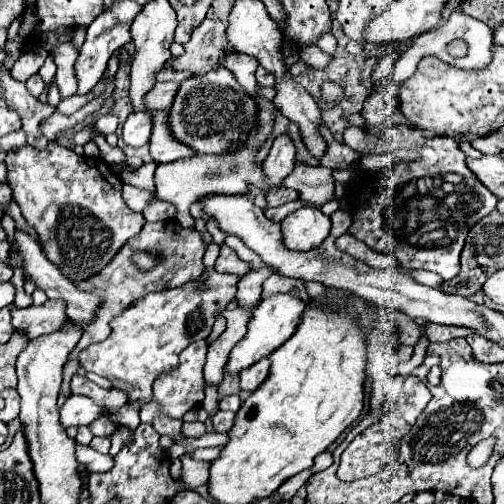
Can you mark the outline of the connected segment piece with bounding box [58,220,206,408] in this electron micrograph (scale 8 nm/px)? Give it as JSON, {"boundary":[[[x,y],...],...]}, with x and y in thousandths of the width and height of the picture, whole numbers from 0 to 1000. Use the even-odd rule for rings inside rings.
{"boundary":[[[337,437],[337,440],[290,440],[286,452],[278,456],[278,464],[270,464],[258,480],[250,480],[242,488],[242,496],[234,496],[234,504],[218,516],[218,524],[210,524],[194,544],[187,544],[187,552],[155,560],[155,567],[163,575],[183,575],[183,579],[206,587],[206,603],[194,615],[190,635],[183,643],[167,647],[167,663],[163,663],[159,679],[151,683],[147,698],[139,702],[139,714],[127,726],[127,758],[123,758],[123,774],[119,774],[119,786],[115,786],[117,810],[131,798],[131,790],[139,786],[139,754],[159,730],[155,694],[175,690],[179,683],[190,683],[190,679],[202,679],[206,671],[214,671],[218,667],[218,639],[230,631],[230,623],[238,623],[242,615],[266,607],[266,599],[274,599],[290,583],[333,575],[333,571],[353,571],[361,563],[369,563],[369,560],[381,560],[389,552],[397,552],[401,540],[405,540],[405,524],[401,524],[405,500],[409,500],[409,484],[405,484],[393,456],[369,456],[345,437]],[[266,496],[306,500],[317,512],[317,524],[310,532],[302,532],[298,540],[274,540],[270,528],[258,516]]]}

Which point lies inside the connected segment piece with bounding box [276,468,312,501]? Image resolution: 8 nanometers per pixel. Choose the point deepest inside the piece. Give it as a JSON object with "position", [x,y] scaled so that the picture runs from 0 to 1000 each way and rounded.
{"position":[567,976]}

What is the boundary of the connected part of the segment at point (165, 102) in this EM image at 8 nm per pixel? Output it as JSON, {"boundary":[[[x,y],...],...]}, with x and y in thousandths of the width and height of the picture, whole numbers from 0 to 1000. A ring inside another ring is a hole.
{"boundary":[[[313,163],[294,187],[290,187],[290,206],[306,218],[333,218],[345,202],[345,187],[353,183],[349,163]]]}

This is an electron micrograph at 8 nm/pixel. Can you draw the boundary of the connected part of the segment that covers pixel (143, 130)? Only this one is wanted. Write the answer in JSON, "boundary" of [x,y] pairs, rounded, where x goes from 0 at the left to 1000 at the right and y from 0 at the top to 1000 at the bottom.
{"boundary":[[[266,222],[250,234],[246,242],[246,254],[242,254],[242,274],[254,290],[286,290],[294,286],[294,274],[298,274],[298,258],[302,258],[302,242],[298,242],[298,230],[294,226],[278,226],[278,222]]]}

